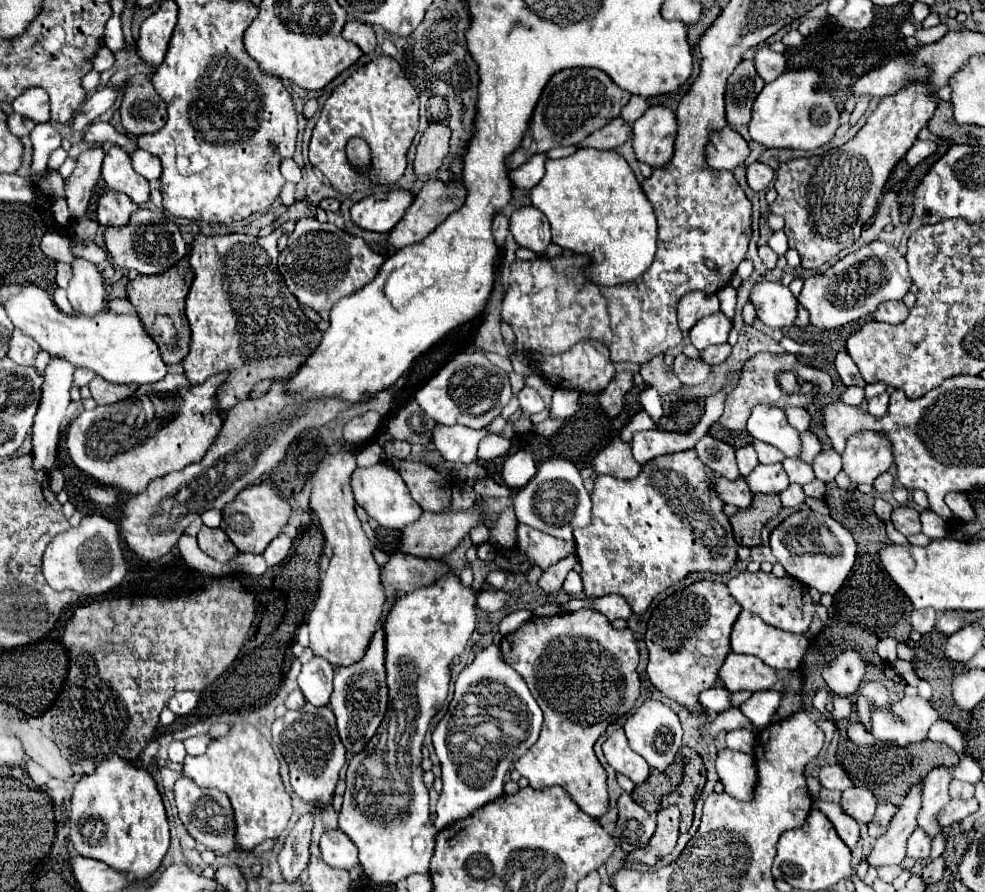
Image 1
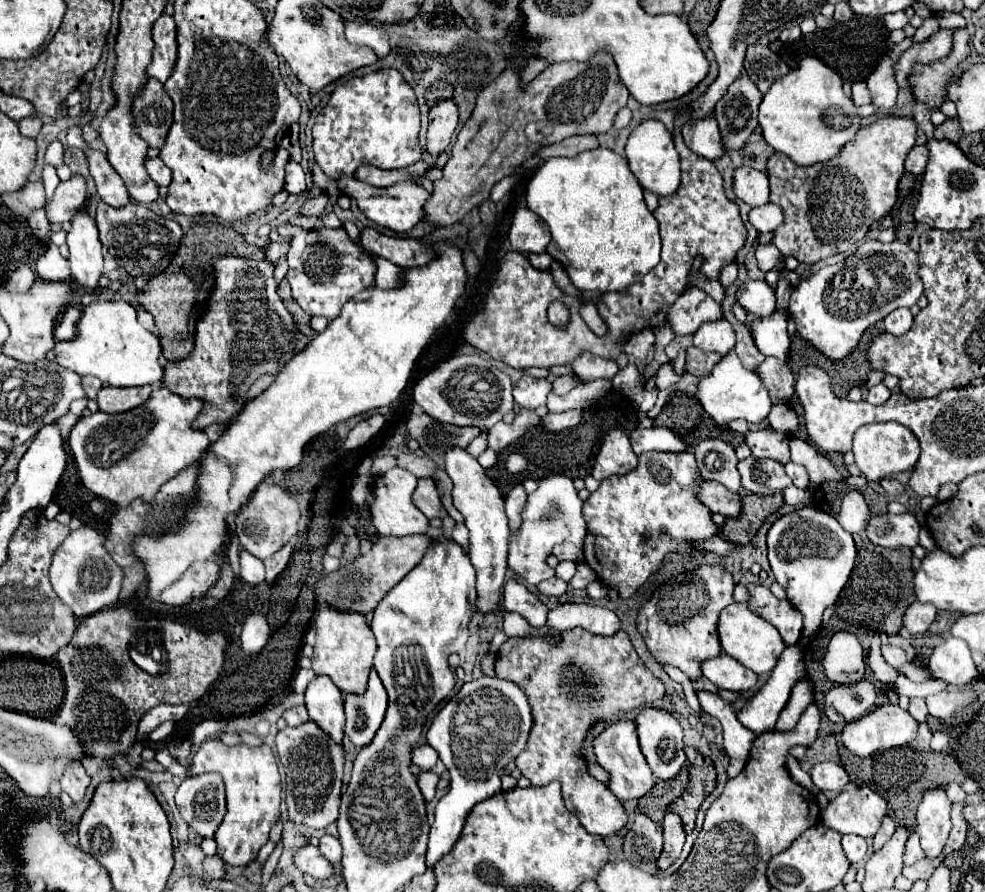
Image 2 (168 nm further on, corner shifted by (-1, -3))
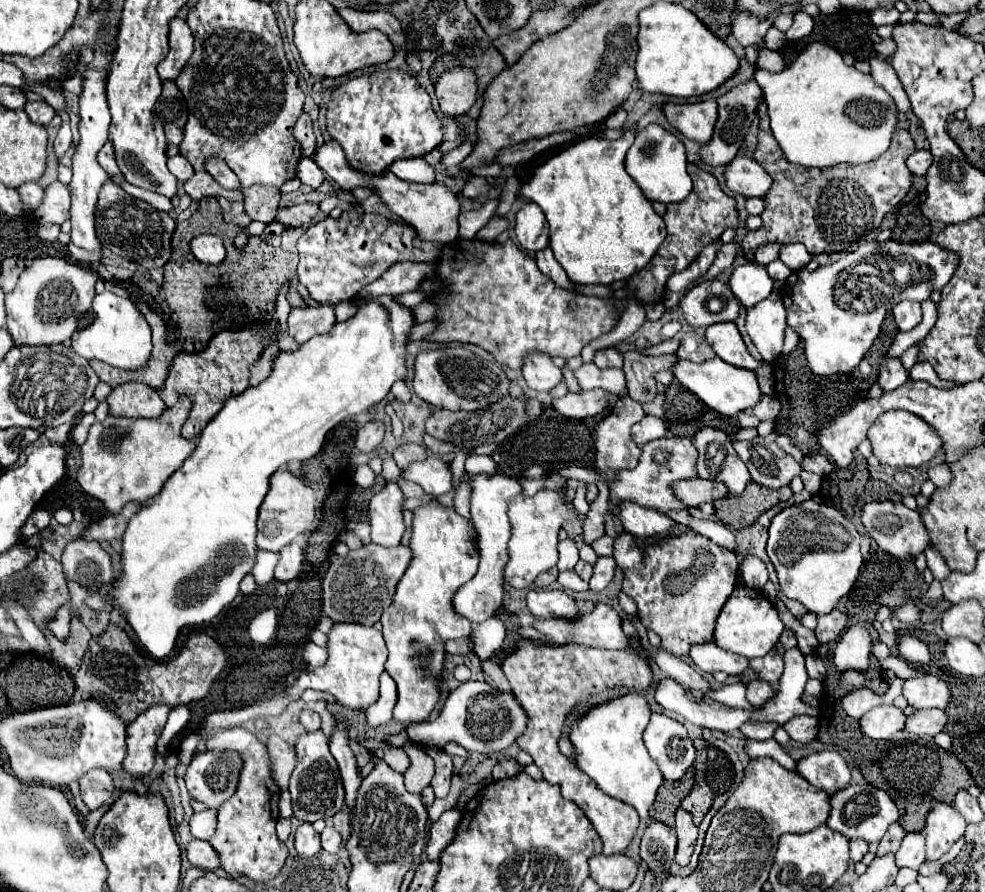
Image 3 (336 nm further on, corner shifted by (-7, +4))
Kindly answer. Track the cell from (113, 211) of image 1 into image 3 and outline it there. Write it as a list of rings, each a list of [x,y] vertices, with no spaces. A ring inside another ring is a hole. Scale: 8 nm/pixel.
[[[107,141],[99,155],[97,155],[97,163],[101,163],[101,167],[105,169],[105,173],[111,177],[111,179],[119,179],[121,177],[121,171],[119,171],[119,165],[115,161],[115,151],[113,151],[113,145]]]

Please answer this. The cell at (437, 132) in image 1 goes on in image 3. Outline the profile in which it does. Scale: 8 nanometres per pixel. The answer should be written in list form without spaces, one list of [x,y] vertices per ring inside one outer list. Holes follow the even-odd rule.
[[[461,67],[443,73],[435,85],[439,107],[449,119],[457,119],[467,113],[475,103],[475,93],[477,83],[473,79],[473,71],[465,71]]]

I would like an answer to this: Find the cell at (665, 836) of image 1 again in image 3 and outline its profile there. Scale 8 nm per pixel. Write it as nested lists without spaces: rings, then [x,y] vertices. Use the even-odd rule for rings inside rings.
[[[677,809],[675,813],[675,831],[677,831],[677,853],[675,861],[679,865],[687,865],[697,841],[697,827],[691,821],[691,815],[685,809]]]

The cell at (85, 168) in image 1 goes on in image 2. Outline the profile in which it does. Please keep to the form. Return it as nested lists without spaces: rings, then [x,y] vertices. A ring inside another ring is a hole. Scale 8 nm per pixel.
[[[71,176],[65,182],[59,182],[53,198],[45,206],[47,220],[51,224],[69,222],[71,216],[85,204],[85,180],[81,176]]]

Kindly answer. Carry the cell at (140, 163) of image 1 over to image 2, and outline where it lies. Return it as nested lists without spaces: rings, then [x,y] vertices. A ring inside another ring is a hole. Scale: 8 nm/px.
[[[149,158],[149,160],[145,162],[145,168],[147,168],[149,176],[151,176],[159,186],[167,188],[167,186],[171,184],[171,170],[163,164],[161,158]]]

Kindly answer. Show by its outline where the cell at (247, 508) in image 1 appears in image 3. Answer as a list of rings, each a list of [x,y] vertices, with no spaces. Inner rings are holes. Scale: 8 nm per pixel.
[[[277,471],[271,477],[269,493],[265,495],[265,501],[259,507],[259,519],[257,519],[257,547],[265,551],[281,551],[285,545],[289,545],[297,535],[301,535],[315,517],[315,491],[301,483],[295,475],[289,471]]]

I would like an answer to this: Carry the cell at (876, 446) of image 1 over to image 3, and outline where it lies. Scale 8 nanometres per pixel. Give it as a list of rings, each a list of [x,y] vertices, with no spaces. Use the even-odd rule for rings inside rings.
[[[889,411],[877,417],[875,423],[869,427],[867,439],[871,441],[873,455],[879,459],[879,463],[897,469],[919,467],[941,449],[941,439],[937,437],[937,433],[921,417],[909,411]]]

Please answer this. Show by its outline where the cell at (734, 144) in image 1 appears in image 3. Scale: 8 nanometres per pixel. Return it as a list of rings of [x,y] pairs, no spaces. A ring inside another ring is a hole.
[[[707,99],[701,103],[687,103],[687,105],[667,103],[663,111],[667,115],[667,121],[687,139],[693,139],[699,143],[711,141],[715,121],[717,121],[717,101],[715,99]]]

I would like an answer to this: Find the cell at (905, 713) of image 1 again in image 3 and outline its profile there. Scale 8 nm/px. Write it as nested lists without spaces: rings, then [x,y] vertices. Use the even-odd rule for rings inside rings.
[[[881,705],[871,709],[867,715],[861,717],[859,725],[861,725],[861,733],[881,741],[881,739],[891,739],[895,733],[903,731],[905,727],[905,713],[903,709],[895,707],[895,705]]]

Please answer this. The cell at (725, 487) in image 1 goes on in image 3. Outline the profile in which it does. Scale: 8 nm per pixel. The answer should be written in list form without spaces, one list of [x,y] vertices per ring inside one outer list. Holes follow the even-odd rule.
[[[687,479],[687,481],[675,483],[673,491],[683,503],[689,503],[689,507],[713,503],[729,495],[729,489],[725,487],[725,483],[711,481],[711,479]]]

